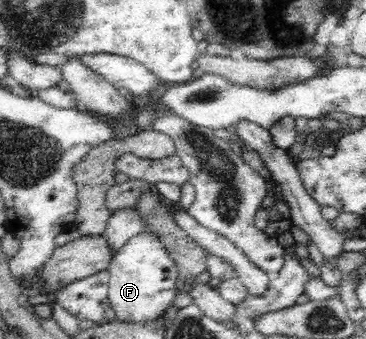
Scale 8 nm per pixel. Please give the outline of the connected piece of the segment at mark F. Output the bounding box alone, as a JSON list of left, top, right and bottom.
[108,231,194,323]

